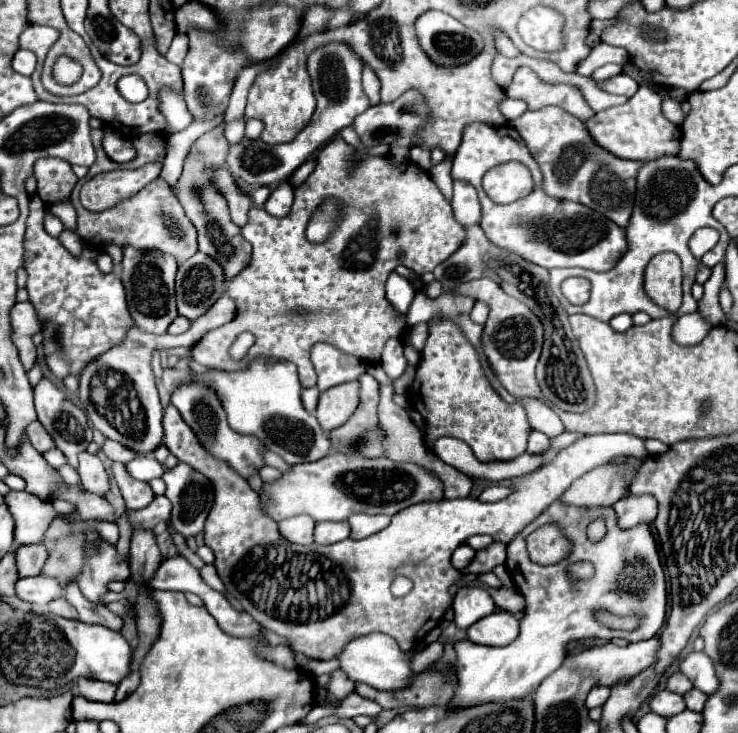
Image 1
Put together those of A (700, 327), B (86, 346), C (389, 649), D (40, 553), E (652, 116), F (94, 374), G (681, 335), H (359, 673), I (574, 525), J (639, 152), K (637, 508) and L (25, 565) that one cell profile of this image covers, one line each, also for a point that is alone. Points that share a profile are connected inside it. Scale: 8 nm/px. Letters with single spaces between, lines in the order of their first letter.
A G
B
C H
D L
E J
F
I
K

